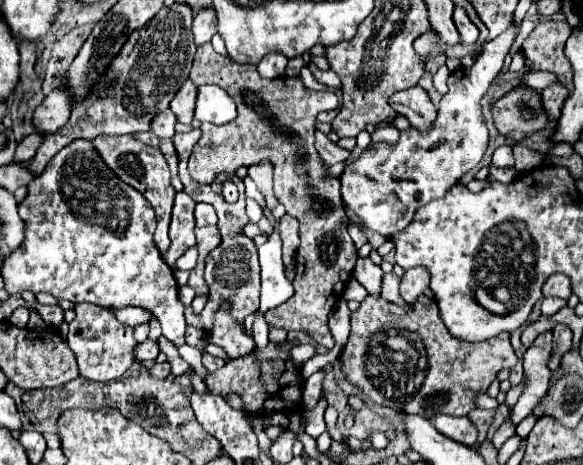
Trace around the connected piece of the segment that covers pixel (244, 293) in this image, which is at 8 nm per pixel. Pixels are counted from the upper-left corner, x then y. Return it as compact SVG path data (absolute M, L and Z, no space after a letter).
M193 129L193 131L183 133L183 135L177 133L173 137L173 143L175 143L177 155L179 155L179 179L185 187L185 191L196 203L211 203L215 207L217 217L219 217L217 227L219 227L221 237L223 237L221 245L217 249L213 249L205 259L205 283L209 287L209 297L207 297L207 305L201 313L201 321L203 321L205 327L209 327L213 323L213 313L217 311L217 307L223 299L231 301L231 313L233 313L235 319L245 319L249 313L259 309L259 263L257 263L255 243L243 235L243 225L249 221L246 214L246 195L243 181L235 173L233 175L222 174L222 179L230 178L238 187L239 199L237 199L237 203L231 205L223 199L223 193L221 193L223 183L219 183L222 181L220 175L215 178L211 185L203 185L203 183L193 181L189 171L187 171L187 161L189 161L191 149L199 141L199 137L201 137L201 129Z

